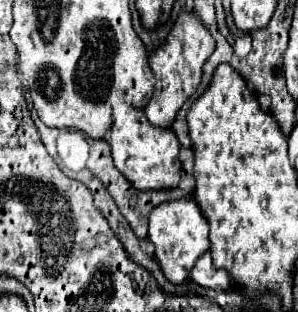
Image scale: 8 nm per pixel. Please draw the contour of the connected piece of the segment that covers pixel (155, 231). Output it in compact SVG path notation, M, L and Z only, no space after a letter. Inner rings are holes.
M193 199L167 201L151 211L147 239L155 245L155 259L159 261L165 277L177 285L189 279L197 257L209 249L209 225Z

